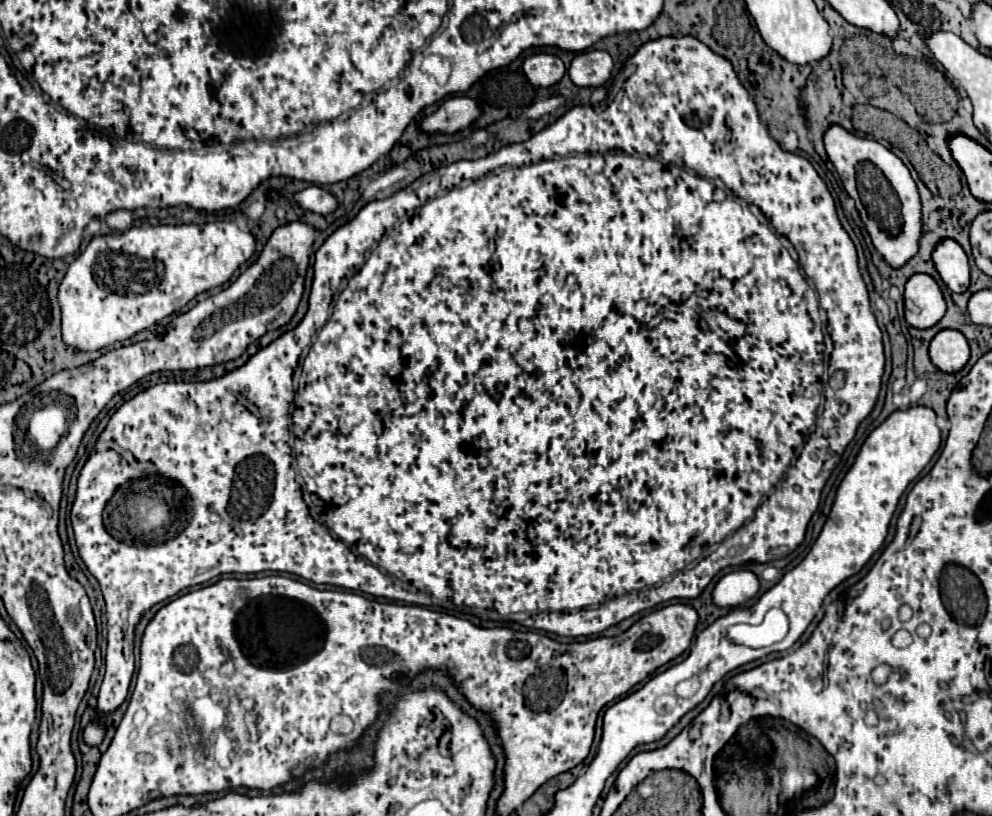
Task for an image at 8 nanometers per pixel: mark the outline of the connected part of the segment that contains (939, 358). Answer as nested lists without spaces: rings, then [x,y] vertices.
[[[944,329],[930,343],[930,359],[944,373],[958,373],[970,359],[970,347],[962,333]]]

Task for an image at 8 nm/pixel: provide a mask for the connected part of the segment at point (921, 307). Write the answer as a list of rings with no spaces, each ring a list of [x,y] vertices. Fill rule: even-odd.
[[[914,275],[906,283],[906,323],[916,329],[934,327],[946,313],[946,301],[942,291],[930,275]]]

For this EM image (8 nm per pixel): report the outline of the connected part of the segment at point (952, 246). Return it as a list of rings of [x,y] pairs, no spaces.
[[[952,239],[940,241],[932,253],[932,261],[934,261],[942,281],[946,283],[946,287],[952,293],[968,291],[970,265],[968,265],[968,257],[966,257],[964,249],[956,241],[952,241]]]

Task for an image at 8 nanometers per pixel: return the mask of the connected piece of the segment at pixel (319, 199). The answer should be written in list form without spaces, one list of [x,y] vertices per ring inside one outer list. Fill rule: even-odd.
[[[310,185],[304,191],[298,191],[296,193],[296,203],[306,211],[322,213],[322,215],[334,213],[336,207],[338,207],[336,195],[318,187],[318,185]]]

